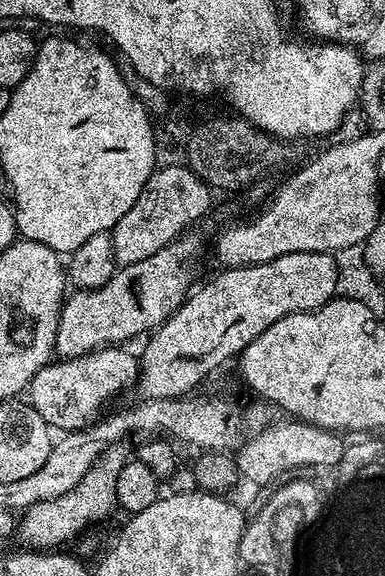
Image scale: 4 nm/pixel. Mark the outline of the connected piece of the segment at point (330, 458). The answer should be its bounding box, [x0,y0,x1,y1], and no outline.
[237,420,345,482]

